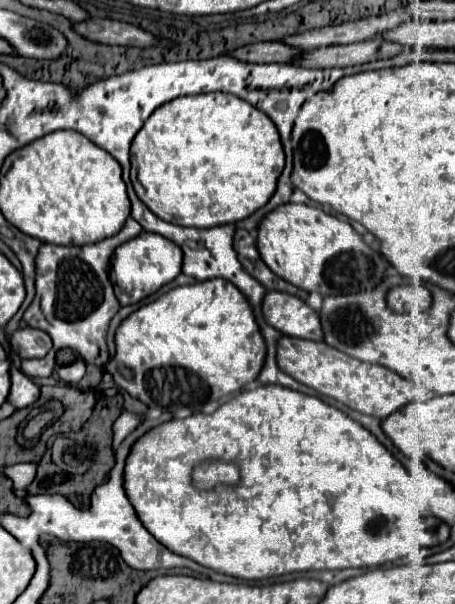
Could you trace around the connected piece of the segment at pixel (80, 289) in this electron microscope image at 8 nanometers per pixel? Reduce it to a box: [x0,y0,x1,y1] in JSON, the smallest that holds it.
[20,218,142,378]

